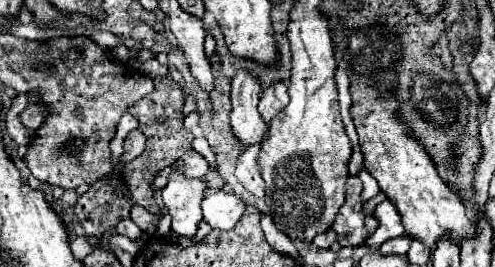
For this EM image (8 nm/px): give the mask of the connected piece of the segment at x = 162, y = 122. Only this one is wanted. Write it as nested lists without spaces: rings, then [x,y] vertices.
[[[167,75],[155,77],[153,83],[155,83],[153,93],[149,93],[145,99],[137,101],[127,111],[139,119],[137,129],[147,137],[147,147],[139,157],[135,157],[133,161],[123,165],[123,179],[127,183],[131,199],[135,203],[139,203],[141,207],[145,207],[149,213],[153,213],[153,179],[155,179],[155,175],[161,169],[165,169],[167,165],[173,165],[183,153],[191,151],[191,139],[193,139],[193,135],[183,129],[183,113],[181,113],[183,91],[181,91],[181,87]]]

